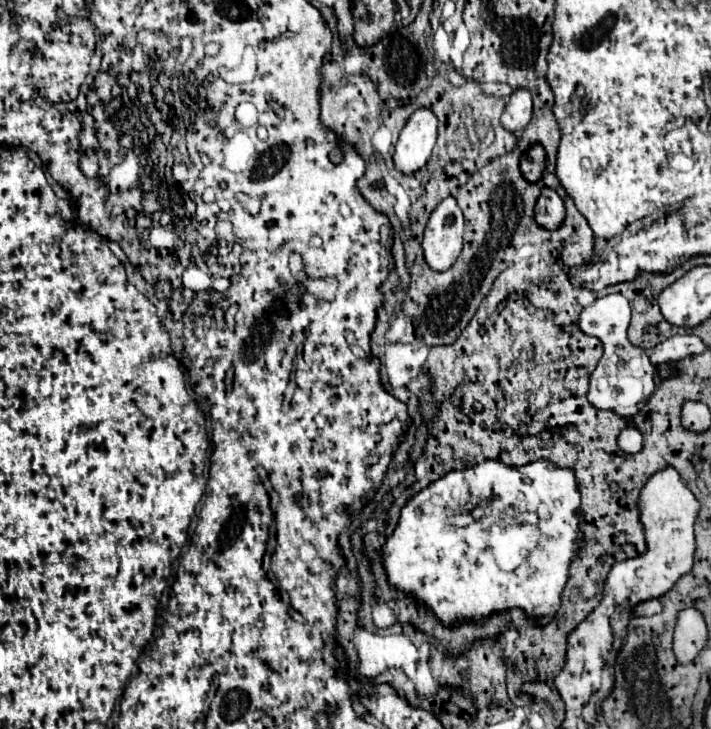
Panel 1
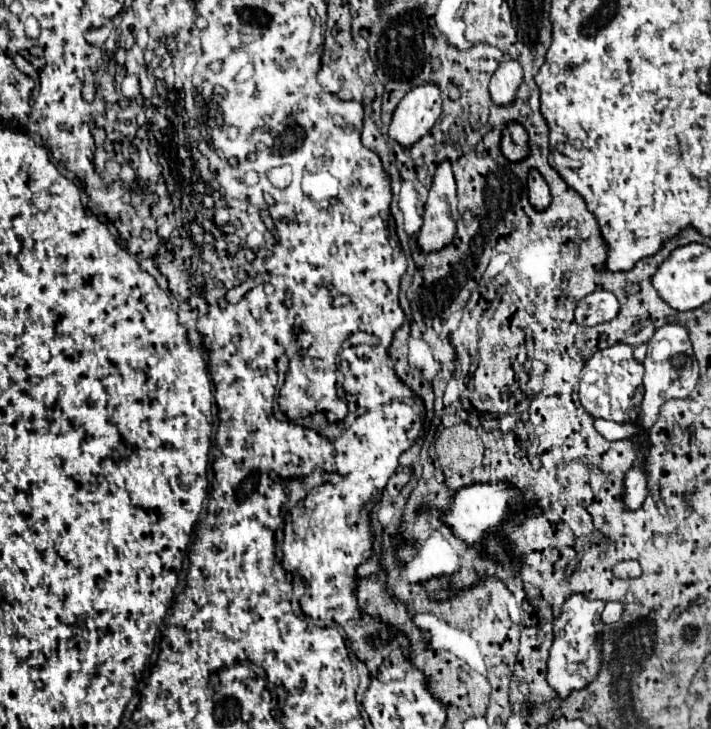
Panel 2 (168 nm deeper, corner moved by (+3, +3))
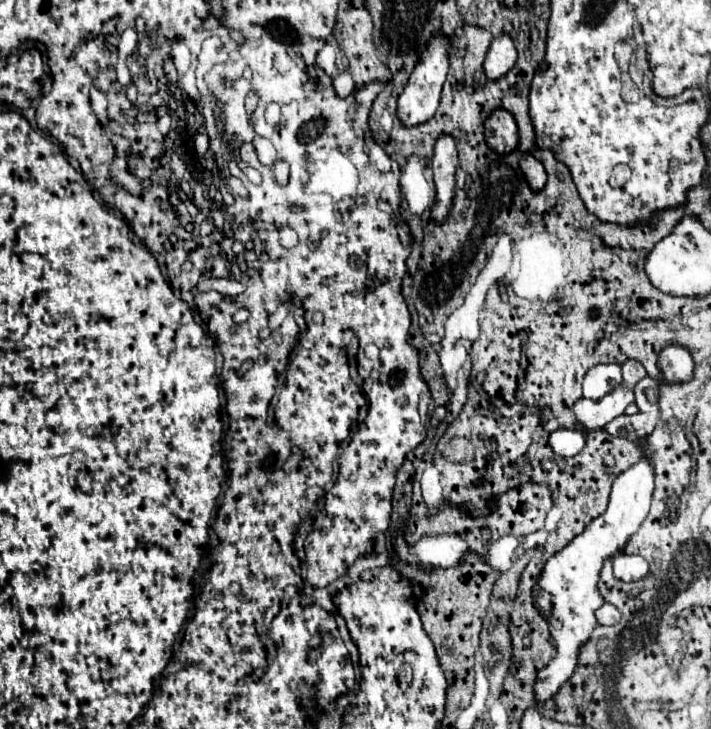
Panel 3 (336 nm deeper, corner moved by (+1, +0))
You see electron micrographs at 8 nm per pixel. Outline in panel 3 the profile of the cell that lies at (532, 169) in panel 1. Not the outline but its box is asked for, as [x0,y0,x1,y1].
[485,109,519,155]

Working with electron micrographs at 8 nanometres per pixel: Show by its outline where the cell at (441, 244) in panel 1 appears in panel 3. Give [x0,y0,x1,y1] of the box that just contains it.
[433,135,457,221]

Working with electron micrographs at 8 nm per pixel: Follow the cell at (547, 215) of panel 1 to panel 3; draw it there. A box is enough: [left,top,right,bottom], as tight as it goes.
[519,153,547,191]

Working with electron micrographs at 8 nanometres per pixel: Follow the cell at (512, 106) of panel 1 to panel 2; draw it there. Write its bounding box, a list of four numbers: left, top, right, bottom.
[489,60,523,106]

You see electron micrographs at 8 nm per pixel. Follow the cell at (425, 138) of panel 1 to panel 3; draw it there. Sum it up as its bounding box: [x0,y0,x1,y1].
[399,33,451,127]

